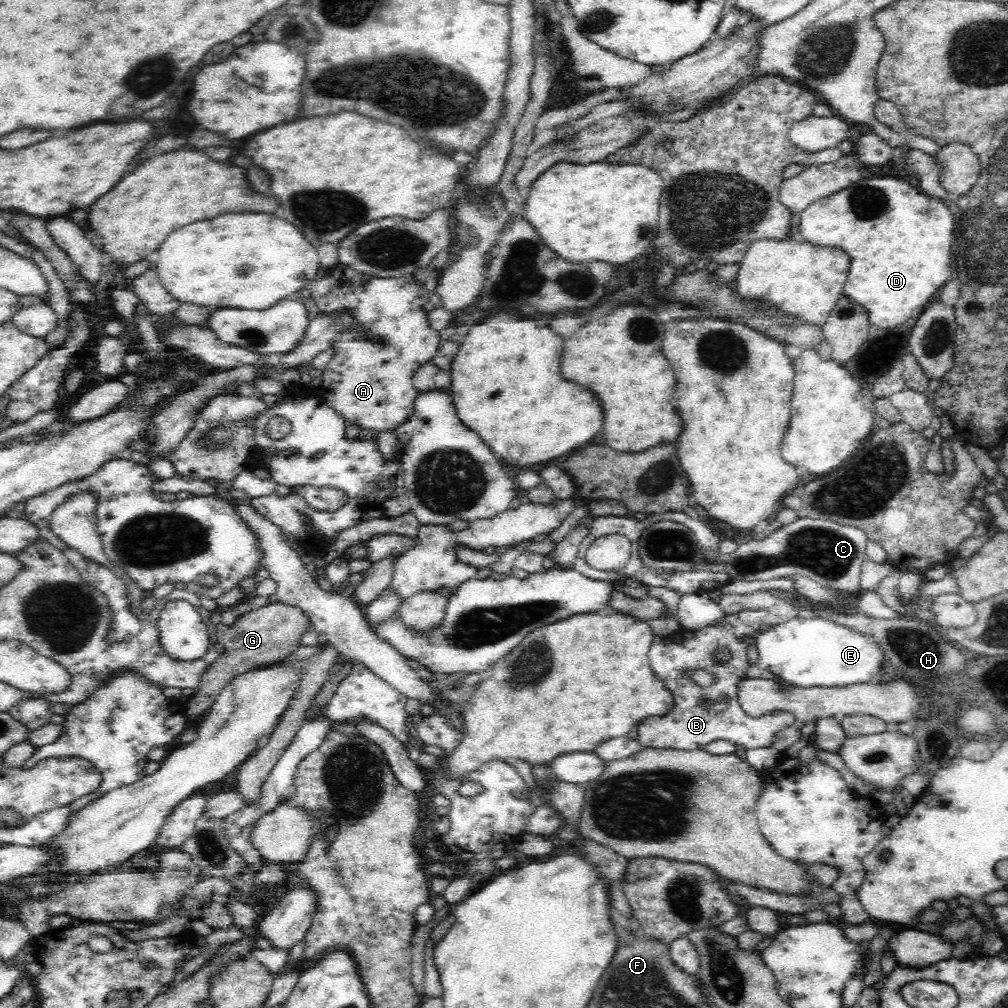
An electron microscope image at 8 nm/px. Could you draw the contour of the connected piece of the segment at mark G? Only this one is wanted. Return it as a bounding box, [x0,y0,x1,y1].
[187,603,311,718]

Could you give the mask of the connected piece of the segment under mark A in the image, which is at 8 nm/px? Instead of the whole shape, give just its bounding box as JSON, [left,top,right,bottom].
[309,263,440,435]

